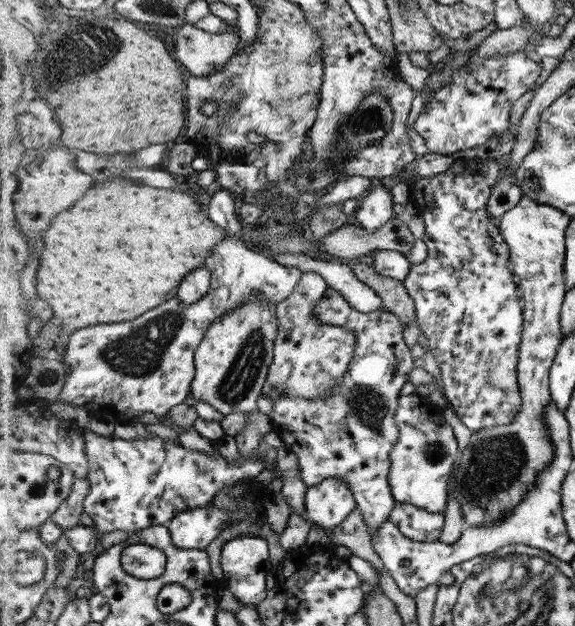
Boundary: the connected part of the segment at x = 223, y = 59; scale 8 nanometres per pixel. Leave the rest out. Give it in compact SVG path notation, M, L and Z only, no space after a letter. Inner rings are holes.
M184 24L174 31L180 61L192 71L192 76L204 77L222 71L241 49L239 31L224 35L207 32L198 24Z

